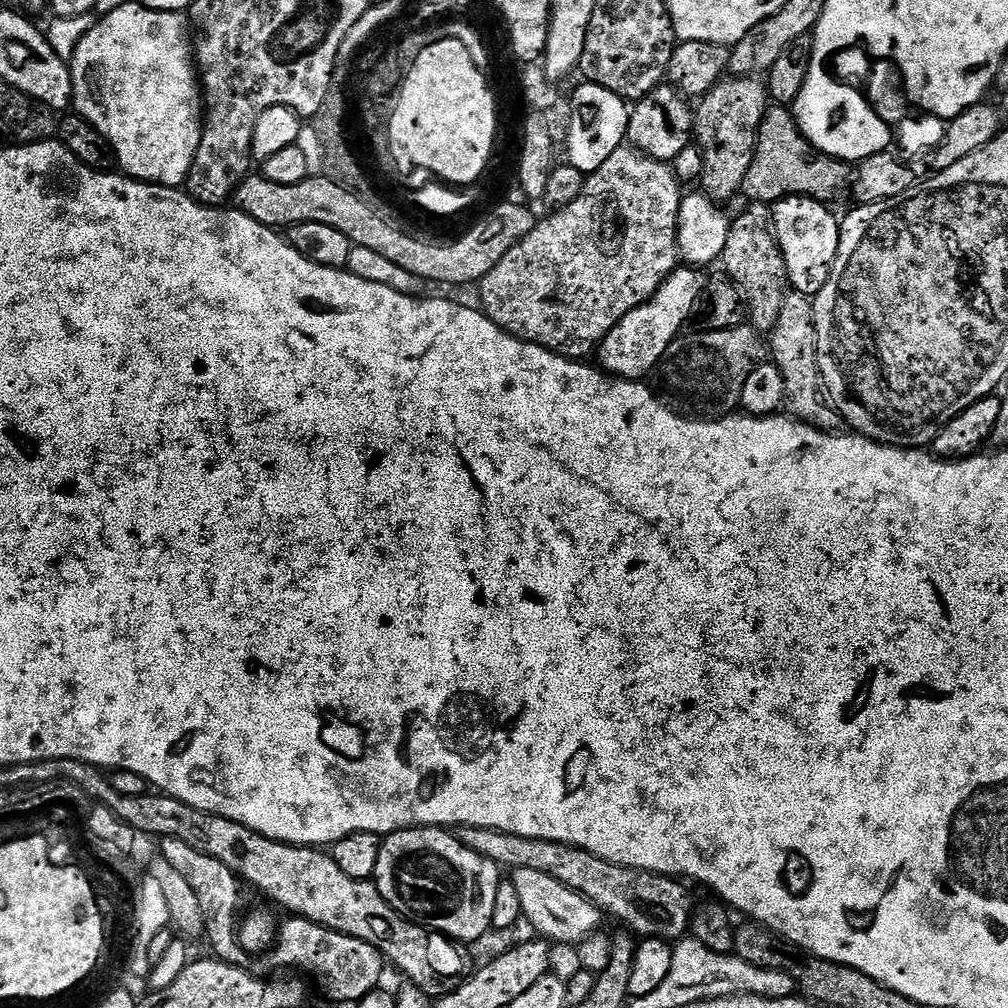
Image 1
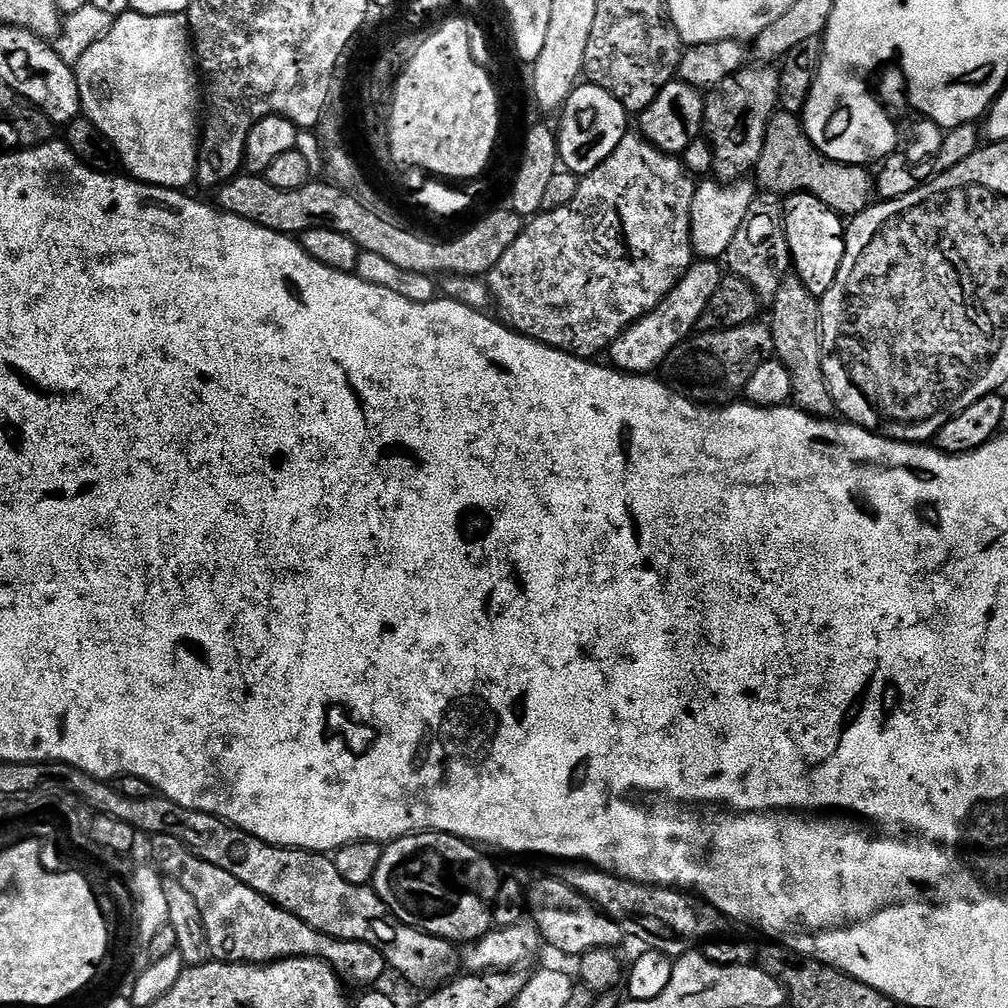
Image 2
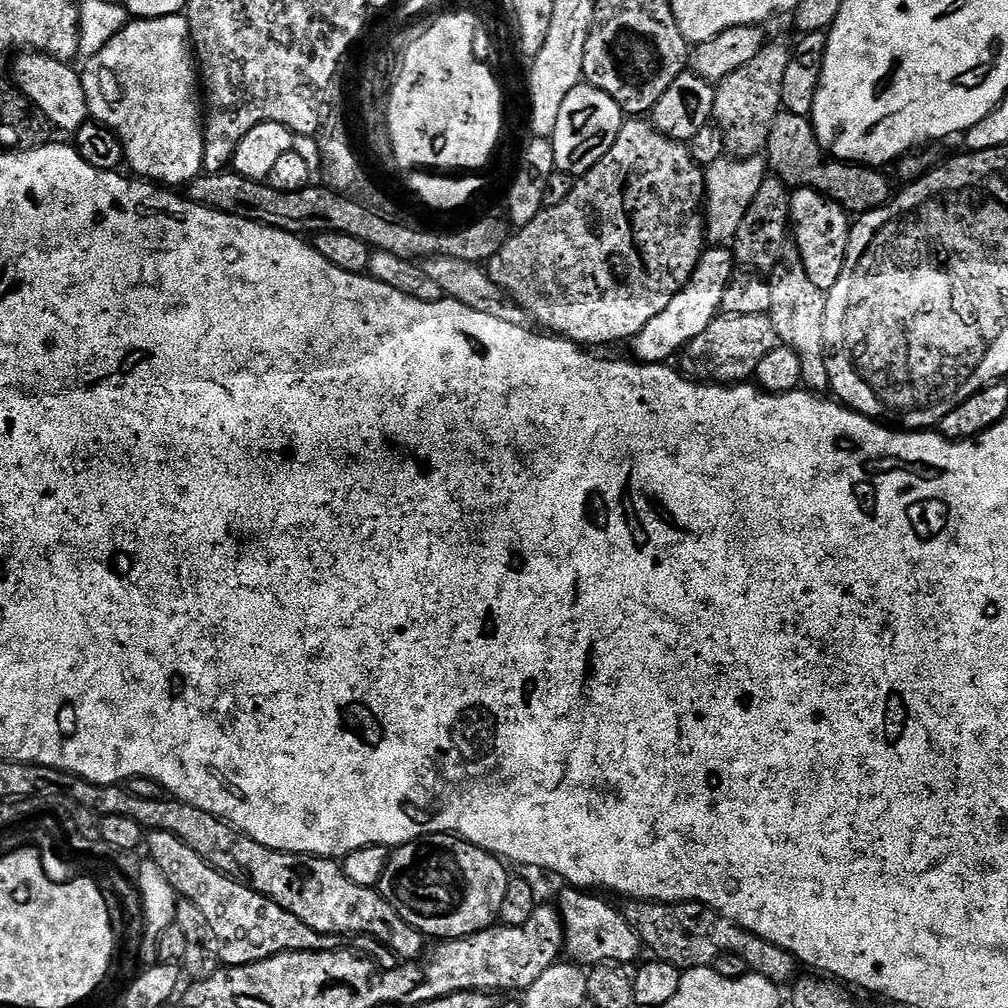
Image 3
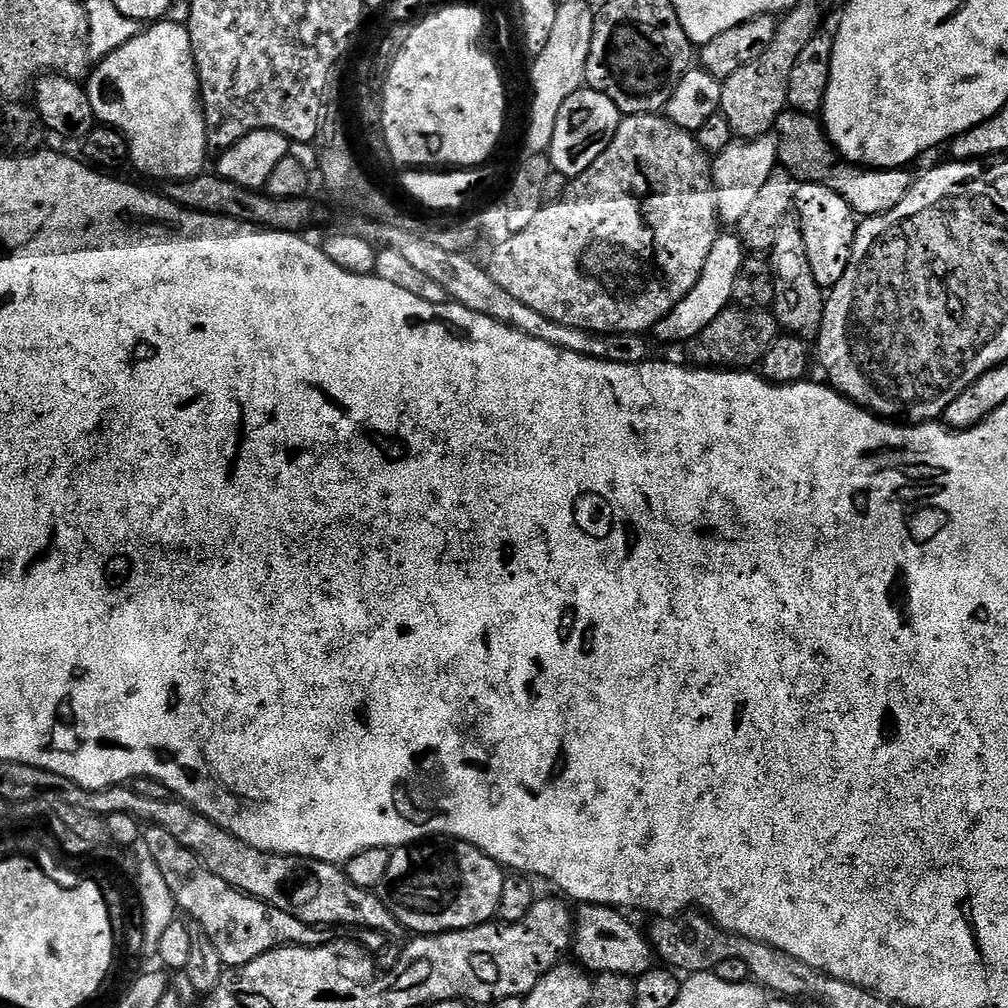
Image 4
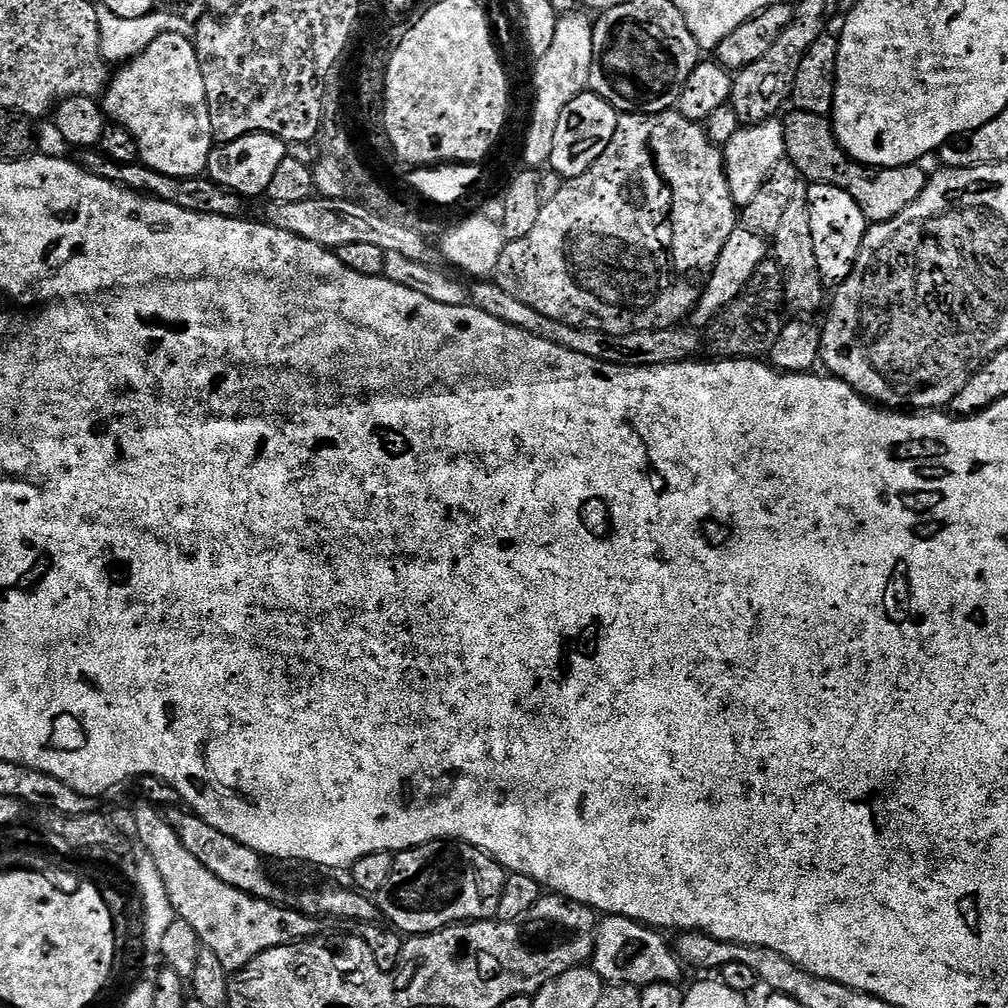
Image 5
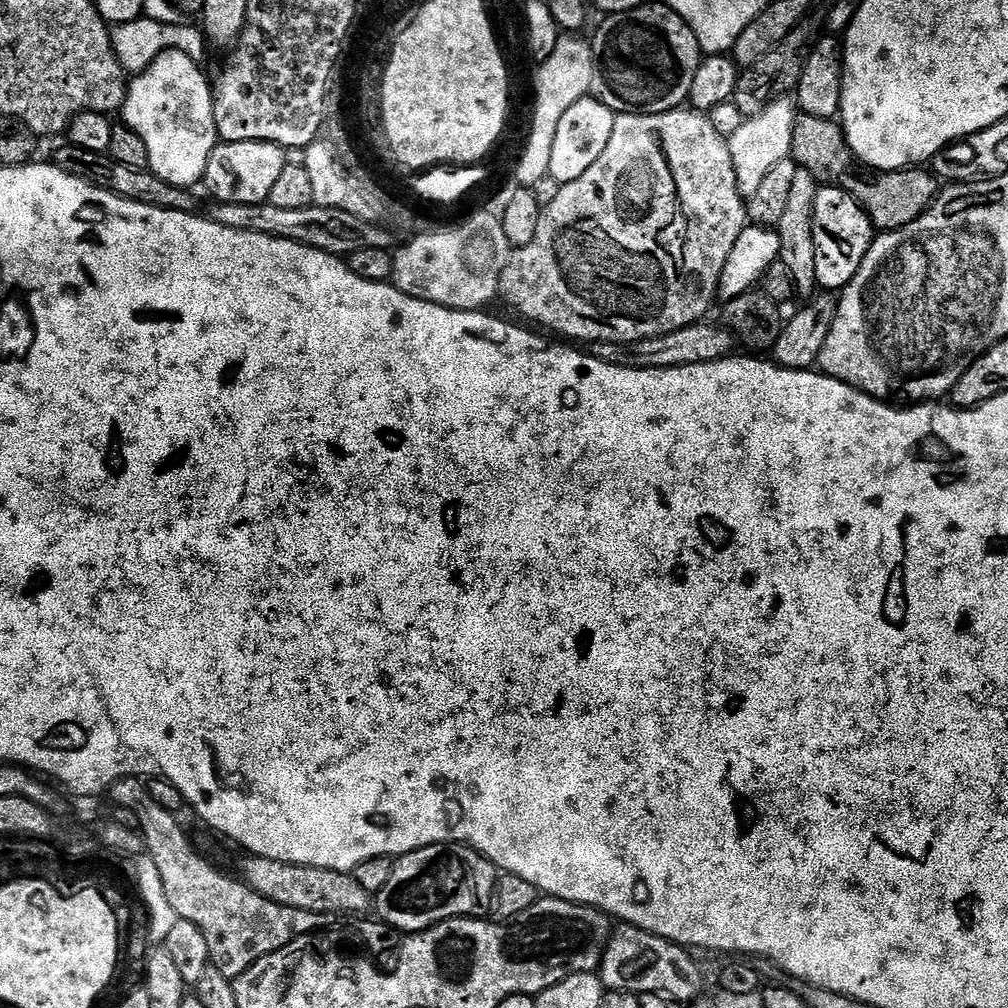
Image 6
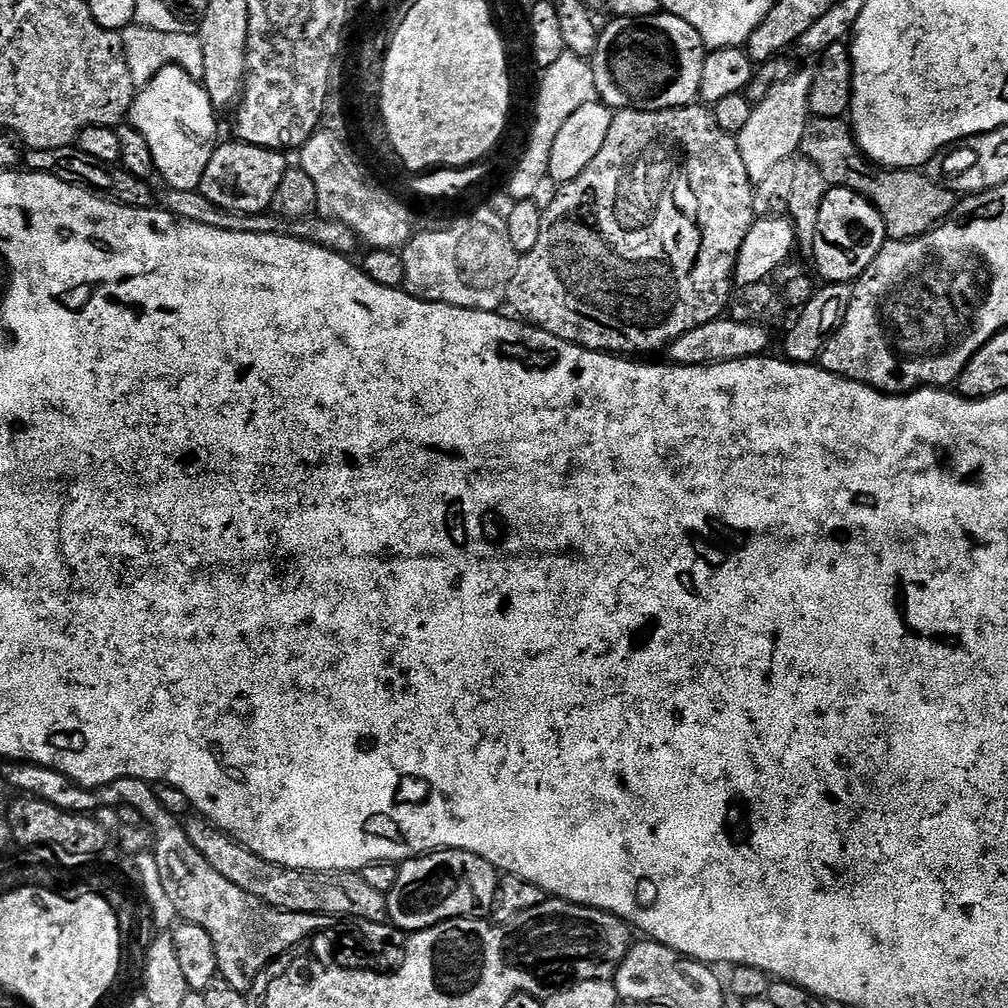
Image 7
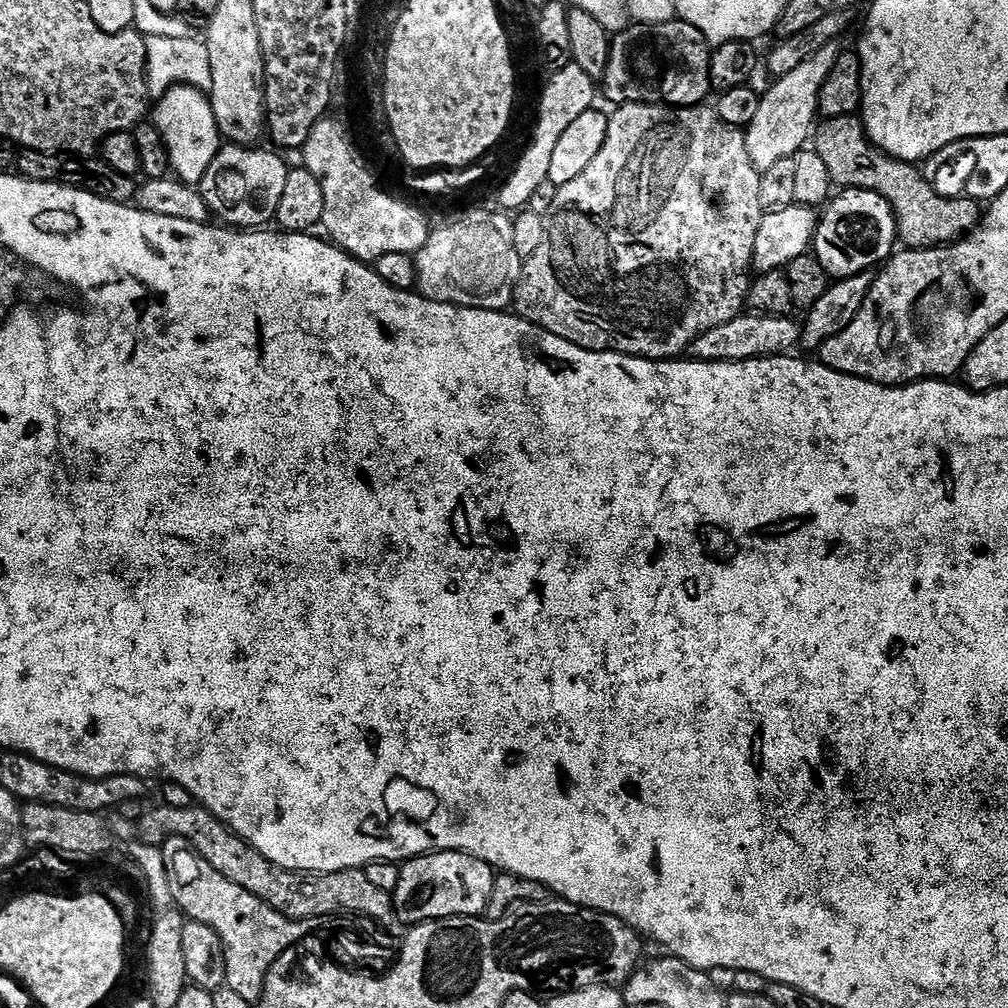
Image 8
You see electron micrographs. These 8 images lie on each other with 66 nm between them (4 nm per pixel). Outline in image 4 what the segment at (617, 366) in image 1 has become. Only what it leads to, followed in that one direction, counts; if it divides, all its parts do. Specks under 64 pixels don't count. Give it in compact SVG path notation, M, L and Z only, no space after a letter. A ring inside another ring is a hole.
M721 234L714 242L714 250L710 250L710 258L706 258L706 266L702 270L702 278L694 290L670 312L665 320L661 320L654 329L654 335L660 340L693 340L718 314L722 314L734 300L734 284L738 282L738 274L746 259L746 249L739 235Z

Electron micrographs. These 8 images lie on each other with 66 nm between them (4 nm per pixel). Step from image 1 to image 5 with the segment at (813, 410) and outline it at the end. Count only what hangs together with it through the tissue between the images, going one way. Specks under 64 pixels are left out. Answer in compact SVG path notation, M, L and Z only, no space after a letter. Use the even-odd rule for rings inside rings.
M797 194L790 198L783 218L778 221L778 230L770 237L770 252L776 263L784 268L786 294L783 307L792 311L796 318L812 318L826 304L826 289L818 274L818 257L814 254L814 237L810 234L810 206L808 197ZM824 304L824 305L823 305Z

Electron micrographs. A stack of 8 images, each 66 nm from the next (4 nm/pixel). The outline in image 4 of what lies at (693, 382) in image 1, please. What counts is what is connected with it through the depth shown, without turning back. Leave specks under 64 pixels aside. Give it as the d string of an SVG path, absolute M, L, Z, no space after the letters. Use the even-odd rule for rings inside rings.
M729 306L725 308L702 334L687 341L688 356L693 365L704 370L752 370L764 359L766 350L774 346L778 325L771 311L759 308Z

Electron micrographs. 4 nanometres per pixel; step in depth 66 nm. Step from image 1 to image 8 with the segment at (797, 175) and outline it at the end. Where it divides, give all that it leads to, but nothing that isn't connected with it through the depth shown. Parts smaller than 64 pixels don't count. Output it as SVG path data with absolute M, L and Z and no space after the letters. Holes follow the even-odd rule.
M859 115L824 118L814 132L814 151L822 158L837 189L857 188L882 194L896 215L896 234L905 249L938 248L963 240L981 223L982 208L975 200L951 200L935 192L933 181L927 180L915 163L887 156L873 144Z

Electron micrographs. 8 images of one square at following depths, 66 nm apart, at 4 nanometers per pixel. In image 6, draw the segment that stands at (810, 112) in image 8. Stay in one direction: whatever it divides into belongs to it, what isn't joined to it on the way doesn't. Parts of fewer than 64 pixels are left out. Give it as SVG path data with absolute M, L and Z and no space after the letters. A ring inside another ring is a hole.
M781 98L762 110L762 114L747 117L744 125L733 136L727 137L730 154L734 158L734 172L738 174L740 192L744 197L752 196L759 189L766 174L770 174L778 162L791 157L797 119L797 105L791 99Z

